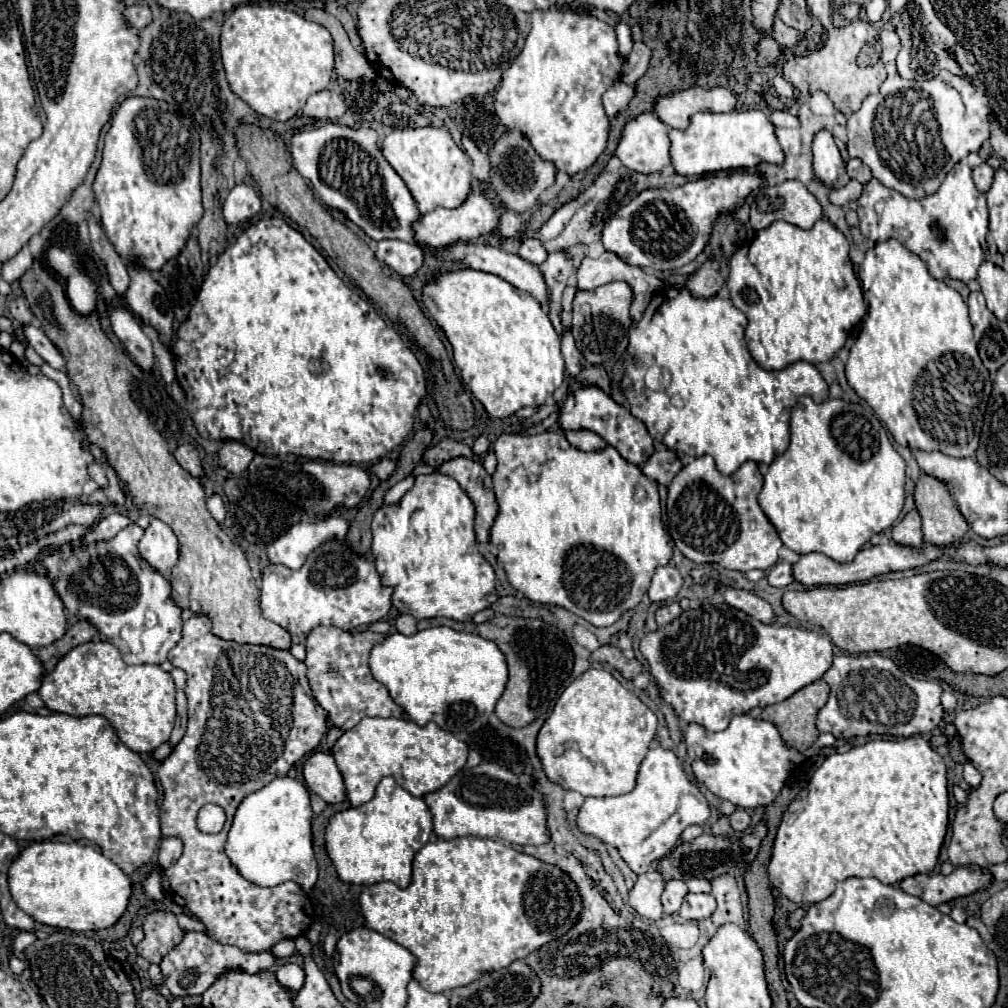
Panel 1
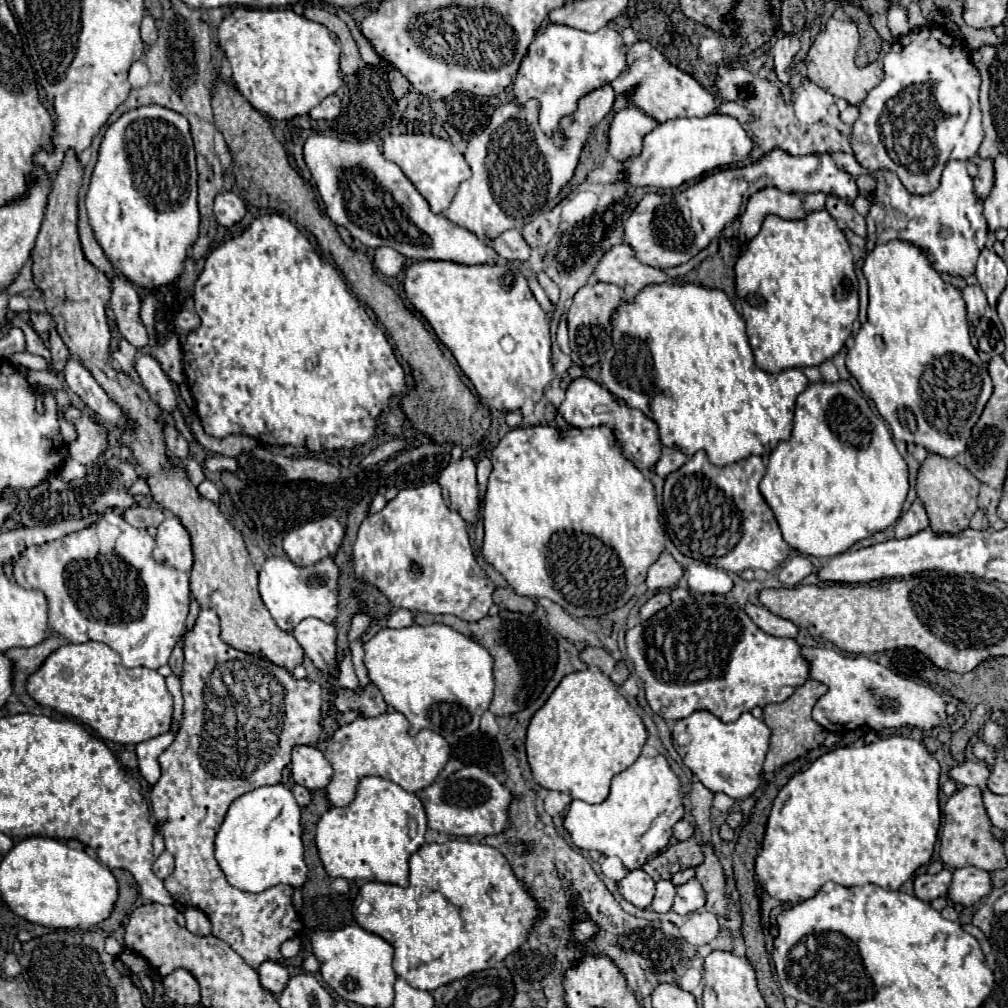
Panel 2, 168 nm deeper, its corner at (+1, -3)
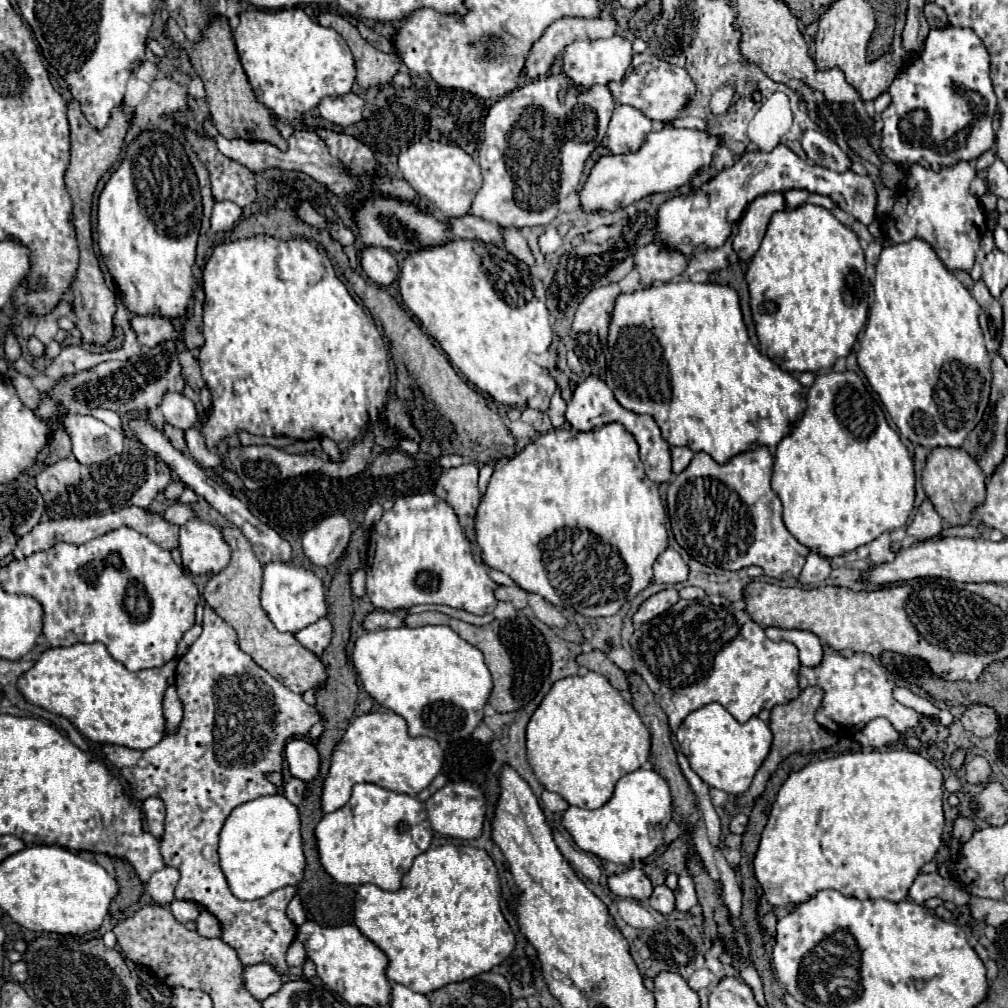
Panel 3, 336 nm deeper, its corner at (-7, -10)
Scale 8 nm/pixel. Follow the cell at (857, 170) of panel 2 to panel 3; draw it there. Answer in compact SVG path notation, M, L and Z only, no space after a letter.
M816 130L804 132L802 148L808 154L808 160L812 160L818 166L830 168L834 172L846 172L852 166L852 160L838 148L838 144L832 142L822 132Z

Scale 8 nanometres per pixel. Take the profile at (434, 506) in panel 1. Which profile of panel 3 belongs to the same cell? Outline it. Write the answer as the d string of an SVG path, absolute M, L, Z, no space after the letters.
M416 494L406 496L394 502L390 510L384 512L378 526L374 526L370 534L368 546L368 562L366 562L366 594L376 608L382 610L400 610L410 608L414 604L446 604L450 608L466 610L476 616L490 614L498 600L494 598L494 584L486 574L486 564L472 554L472 544L466 538L456 512L452 512L450 504L444 504L440 496L432 494Z

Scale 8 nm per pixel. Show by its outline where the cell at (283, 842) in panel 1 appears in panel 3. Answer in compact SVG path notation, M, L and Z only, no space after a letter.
M282 794L260 796L236 806L220 832L218 854L228 886L240 900L258 900L278 888L296 886L306 868L298 808Z

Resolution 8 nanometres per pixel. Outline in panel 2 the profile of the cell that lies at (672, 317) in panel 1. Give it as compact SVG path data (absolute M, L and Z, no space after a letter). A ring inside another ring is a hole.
M668 279L662 285L646 285L632 301L624 301L614 311L610 323L612 347L604 355L600 381L628 407L640 409L646 417L656 421L662 445L676 445L688 457L704 449L712 465L724 467L750 455L768 457L778 441L788 441L790 423L794 419L794 401L808 387L808 379L800 369L768 373L754 363L744 319L736 313L722 289L708 289L694 283L678 285L674 279ZM650 357L654 391L648 391Z

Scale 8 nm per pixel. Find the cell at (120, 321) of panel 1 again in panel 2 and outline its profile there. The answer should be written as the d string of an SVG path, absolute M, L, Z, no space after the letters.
M150 355L136 357L136 371L142 379L144 389L160 405L160 409L172 413L178 407L178 395L172 387L172 381L164 375L160 365Z

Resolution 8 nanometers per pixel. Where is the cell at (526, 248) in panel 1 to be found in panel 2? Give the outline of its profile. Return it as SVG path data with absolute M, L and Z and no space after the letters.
M508 229L508 231L500 233L498 237L492 237L492 239L484 237L484 243L504 259L526 261L530 257L530 247L526 245L526 241L522 239L518 229Z

